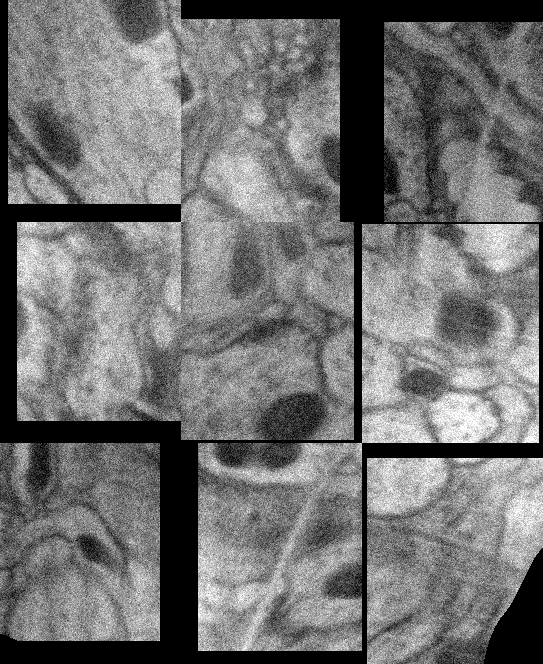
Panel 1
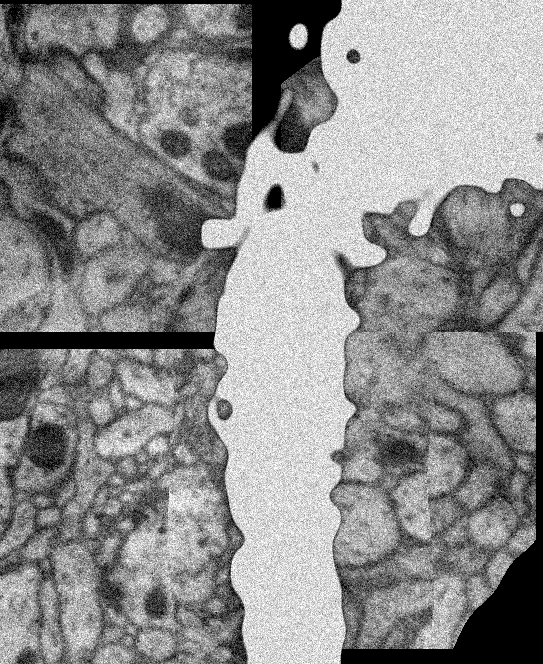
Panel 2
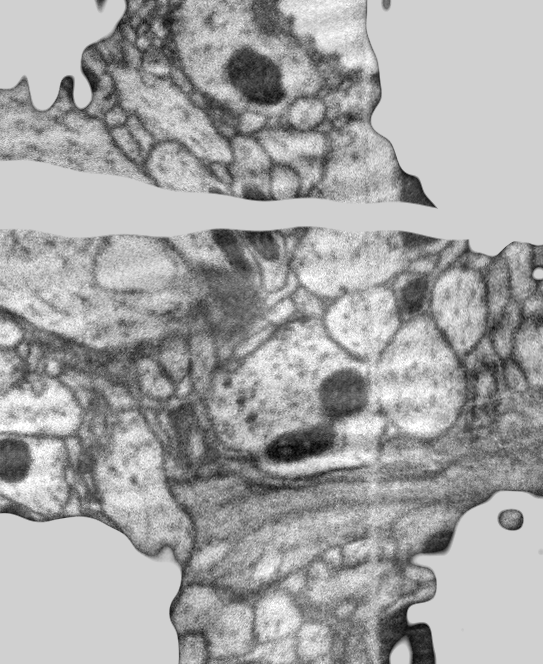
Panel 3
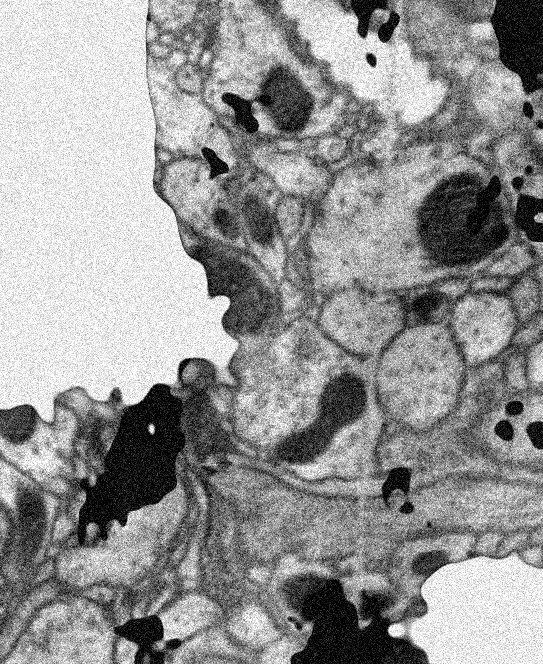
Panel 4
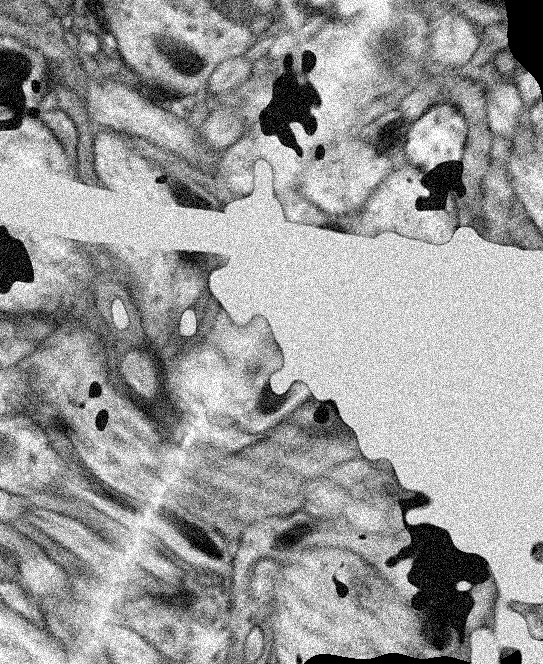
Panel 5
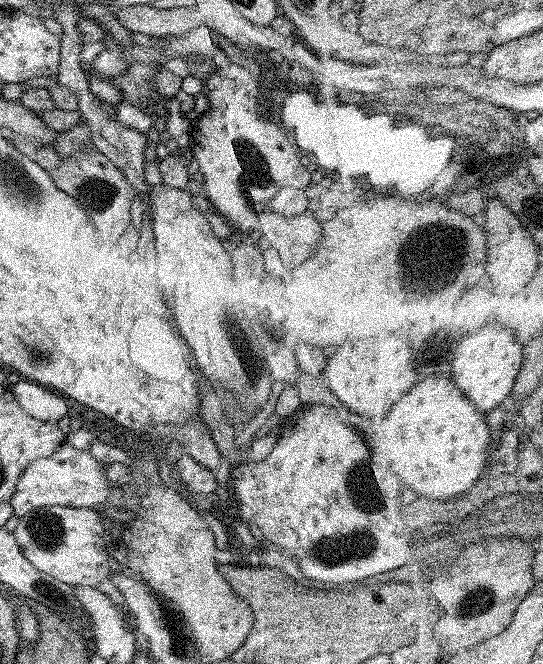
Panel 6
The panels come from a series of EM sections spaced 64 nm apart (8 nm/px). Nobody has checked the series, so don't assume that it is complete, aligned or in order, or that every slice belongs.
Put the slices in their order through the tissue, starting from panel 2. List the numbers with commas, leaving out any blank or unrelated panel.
2, 5, 1, 6, 3, 4

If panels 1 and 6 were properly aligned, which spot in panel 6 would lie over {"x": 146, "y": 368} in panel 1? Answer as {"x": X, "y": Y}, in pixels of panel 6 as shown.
{"x": 207, "y": 520}

